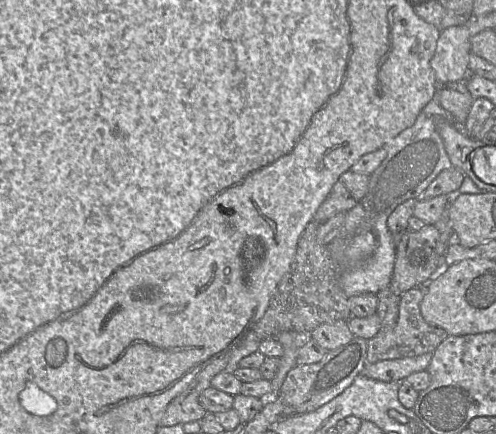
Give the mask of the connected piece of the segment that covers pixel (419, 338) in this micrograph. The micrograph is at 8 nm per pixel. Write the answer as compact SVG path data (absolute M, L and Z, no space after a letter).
M425 285L411 288L400 296L398 318L391 328L381 329L376 336L367 339L367 363L374 364L383 360L415 357L433 353L449 336L439 327L427 323L421 315L420 304L425 293Z

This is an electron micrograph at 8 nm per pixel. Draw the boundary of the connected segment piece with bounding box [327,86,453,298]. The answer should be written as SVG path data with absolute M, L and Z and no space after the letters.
M439 88L433 99L423 108L415 123L388 141L383 148L387 154L382 163L370 175L366 195L345 215L344 225L338 235L327 245L339 269L339 284L346 296L362 293L377 294L390 286L395 263L395 240L387 220L397 206L409 199L420 199L430 183L443 171L453 167L445 150L444 142L437 130L439 120L451 120L450 114L439 104Z

